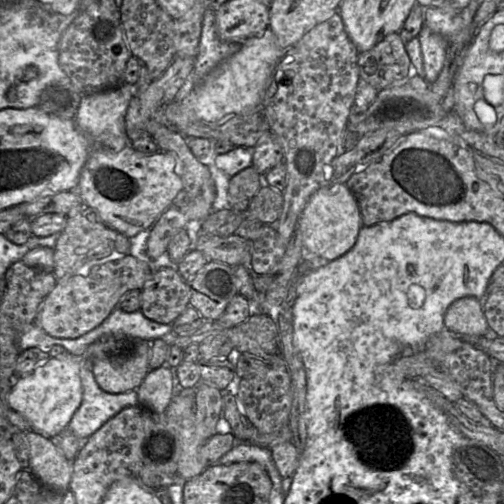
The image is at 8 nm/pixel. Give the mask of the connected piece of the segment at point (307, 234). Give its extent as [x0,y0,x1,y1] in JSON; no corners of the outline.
[297,183,362,261]

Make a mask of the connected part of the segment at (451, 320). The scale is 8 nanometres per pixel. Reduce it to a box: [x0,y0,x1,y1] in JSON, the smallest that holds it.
[444,296,491,338]

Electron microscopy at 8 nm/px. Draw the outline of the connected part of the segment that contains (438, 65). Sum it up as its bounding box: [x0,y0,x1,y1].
[418,25,449,84]

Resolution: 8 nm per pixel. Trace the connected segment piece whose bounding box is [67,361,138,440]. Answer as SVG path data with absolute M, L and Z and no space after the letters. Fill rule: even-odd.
M82 361L80 378L83 399L67 429L81 440L87 440L124 408L138 405L136 390L120 394L104 391L96 382L90 364Z

